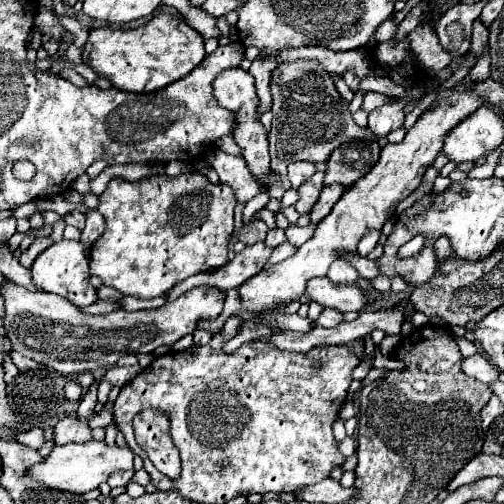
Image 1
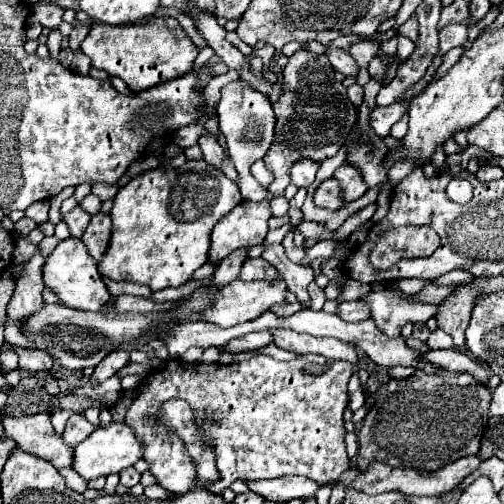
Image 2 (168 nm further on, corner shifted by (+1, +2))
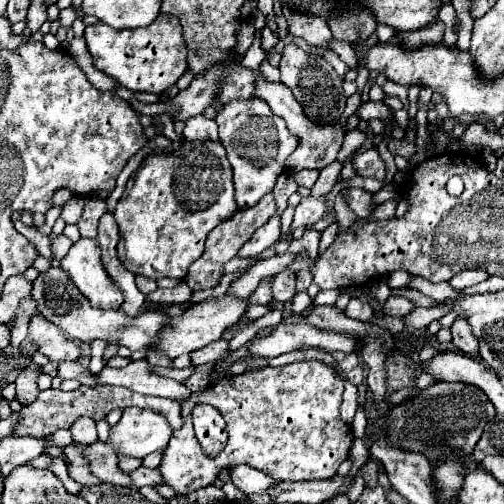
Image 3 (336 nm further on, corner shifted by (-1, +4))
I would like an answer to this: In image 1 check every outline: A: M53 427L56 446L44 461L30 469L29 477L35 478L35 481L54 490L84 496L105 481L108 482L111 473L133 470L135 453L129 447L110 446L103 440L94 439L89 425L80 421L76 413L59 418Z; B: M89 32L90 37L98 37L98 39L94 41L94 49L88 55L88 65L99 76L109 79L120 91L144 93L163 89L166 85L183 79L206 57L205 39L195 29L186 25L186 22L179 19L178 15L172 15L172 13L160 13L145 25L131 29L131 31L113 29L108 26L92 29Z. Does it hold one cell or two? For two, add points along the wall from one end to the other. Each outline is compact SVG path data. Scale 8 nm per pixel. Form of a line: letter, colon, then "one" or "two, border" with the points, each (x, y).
A: two, border (92, 438), (83, 442), (68, 442), (56, 446)
B: one

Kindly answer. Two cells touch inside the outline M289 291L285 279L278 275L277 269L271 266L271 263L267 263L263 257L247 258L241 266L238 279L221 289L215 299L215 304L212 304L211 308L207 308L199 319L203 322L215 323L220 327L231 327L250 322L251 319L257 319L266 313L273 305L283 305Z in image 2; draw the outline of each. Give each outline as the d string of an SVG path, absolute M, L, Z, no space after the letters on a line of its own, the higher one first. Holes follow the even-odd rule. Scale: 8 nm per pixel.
M263 257L247 258L241 266L238 278L242 281L274 280L278 275L277 269L267 263Z
M277 275L274 280L270 281L242 281L238 278L221 289L215 299L215 304L212 304L211 308L207 308L207 311L204 311L199 319L203 322L215 323L216 326L220 327L231 327L250 322L251 319L257 319L260 315L266 313L273 305L283 305L289 291L290 289L281 275Z

